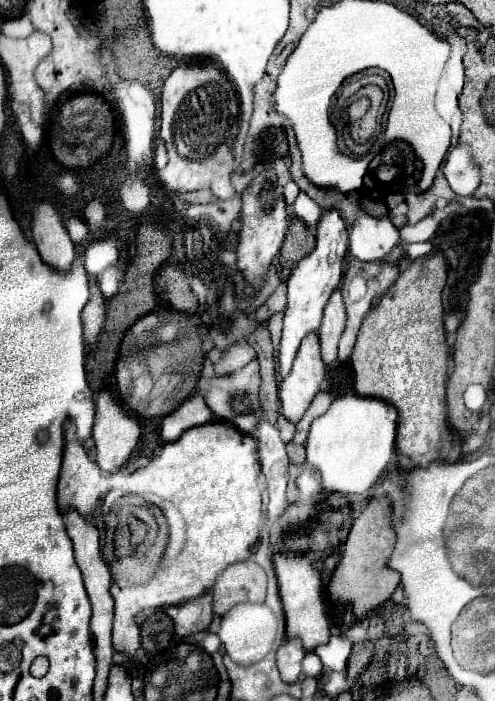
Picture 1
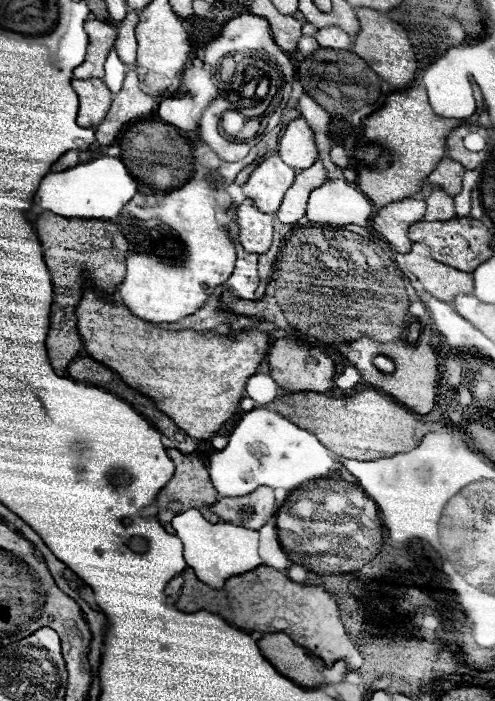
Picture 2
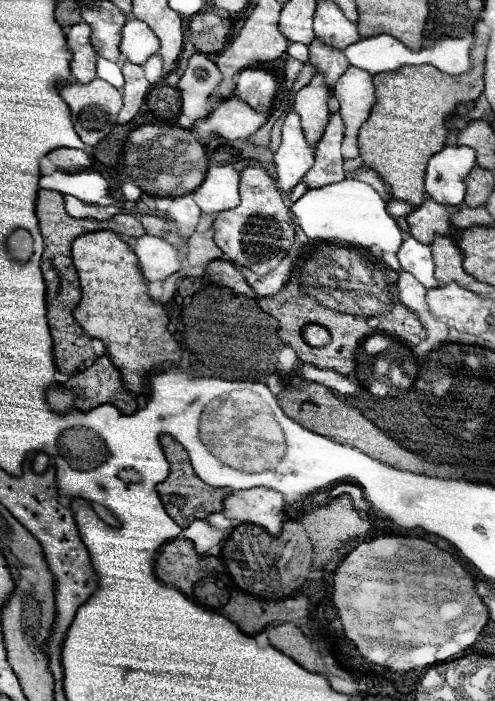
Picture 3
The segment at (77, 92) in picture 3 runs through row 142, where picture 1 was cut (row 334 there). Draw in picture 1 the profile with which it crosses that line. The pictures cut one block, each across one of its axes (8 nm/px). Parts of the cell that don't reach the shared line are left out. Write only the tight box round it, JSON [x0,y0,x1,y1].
[82,290,104,346]

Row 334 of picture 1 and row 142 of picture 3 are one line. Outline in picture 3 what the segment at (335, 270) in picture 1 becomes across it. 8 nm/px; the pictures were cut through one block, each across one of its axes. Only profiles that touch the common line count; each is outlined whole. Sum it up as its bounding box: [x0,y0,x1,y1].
[274,112,314,194]

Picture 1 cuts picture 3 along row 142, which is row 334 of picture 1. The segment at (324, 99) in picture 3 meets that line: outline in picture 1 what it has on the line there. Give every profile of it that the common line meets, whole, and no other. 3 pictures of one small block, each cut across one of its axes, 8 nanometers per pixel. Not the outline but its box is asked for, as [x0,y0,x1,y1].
[278,332,326,424]

